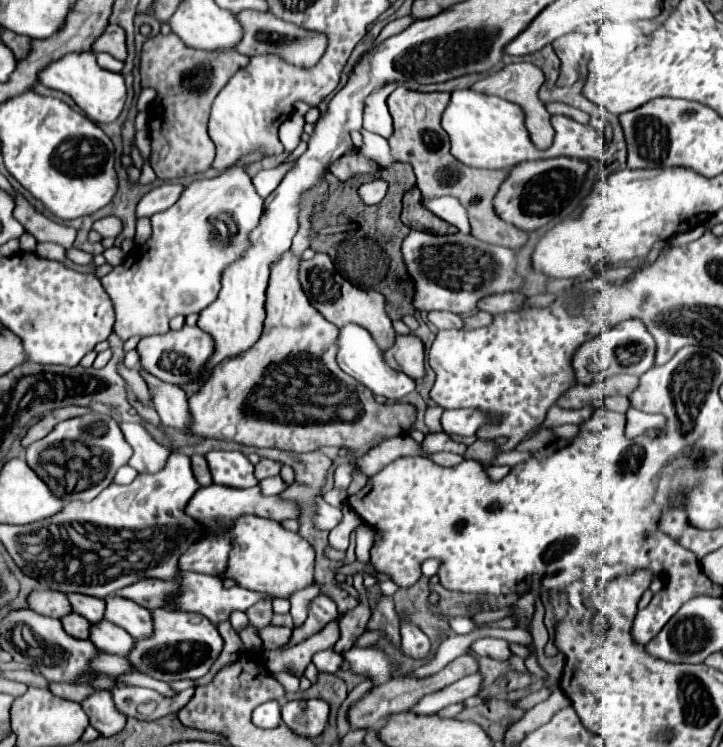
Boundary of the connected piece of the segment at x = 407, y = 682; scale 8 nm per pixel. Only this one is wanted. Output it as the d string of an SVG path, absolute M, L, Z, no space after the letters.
M462 655L458 659L454 659L452 663L448 663L442 671L430 675L430 677L424 677L424 679L410 679L406 675L400 675L396 677L396 681L388 681L388 685L380 685L380 687L374 687L370 689L360 701L356 701L352 707L350 707L350 713L348 713L348 719L350 719L350 725L352 727L368 727L368 729L376 729L380 721L384 721L388 715L392 713L402 713L402 711L408 711L416 701L420 701L420 697L428 695L428 693L434 693L446 685L450 685L452 681L458 681L460 677L466 677L466 675L472 675L474 671L478 669L474 657L470 655Z

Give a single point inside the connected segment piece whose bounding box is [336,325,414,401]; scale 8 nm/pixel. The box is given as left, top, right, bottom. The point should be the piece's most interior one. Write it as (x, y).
(359, 356)

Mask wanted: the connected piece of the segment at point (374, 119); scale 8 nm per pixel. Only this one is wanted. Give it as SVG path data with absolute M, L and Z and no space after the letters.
M384 85L380 93L374 93L372 97L368 97L368 105L364 111L364 129L378 133L386 139L392 135L392 117L386 105L386 97L392 91L394 91L394 85Z

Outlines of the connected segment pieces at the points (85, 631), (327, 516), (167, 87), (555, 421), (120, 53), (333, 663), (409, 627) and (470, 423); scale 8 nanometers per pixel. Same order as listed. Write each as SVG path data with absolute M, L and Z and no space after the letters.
M70 613L66 619L62 619L62 625L66 633L70 633L76 639L88 639L90 637L90 623L80 617L78 613Z
M316 495L314 501L316 501L316 513L314 513L314 519L312 519L314 527L322 529L322 531L332 531L340 523L342 511L328 505L320 495Z
M174 33L170 35L156 35L150 37L144 45L142 51L142 87L154 87L158 91L156 99L150 105L150 137L152 137L152 157L150 165L154 167L154 173L158 179L174 179L182 175L192 175L206 171L212 167L214 161L214 143L208 135L208 115L210 115L210 105L214 97L220 93L220 89L230 81L230 77L246 67L250 57L242 53L208 53L200 49L188 47L180 37Z
M552 405L548 409L548 415L542 423L542 427L558 427L558 425L564 425L564 423L576 423L576 425L582 425L584 421L588 421L594 413L594 405L584 405L580 409L562 409L558 405Z
M108 25L108 29L94 41L92 51L94 53L106 51L114 59L126 61L126 55L128 55L128 49L126 49L126 31L120 25Z
M324 649L324 651L318 651L312 659L312 663L316 665L318 671L324 671L324 673L336 673L342 665L342 655L336 653L334 649Z
M400 623L400 635L402 635L402 651L410 657L426 657L428 653L428 637L420 631L414 623Z
M448 409L442 413L440 423L448 435L472 437L486 419L488 417L484 417L484 413L476 413L474 409Z

